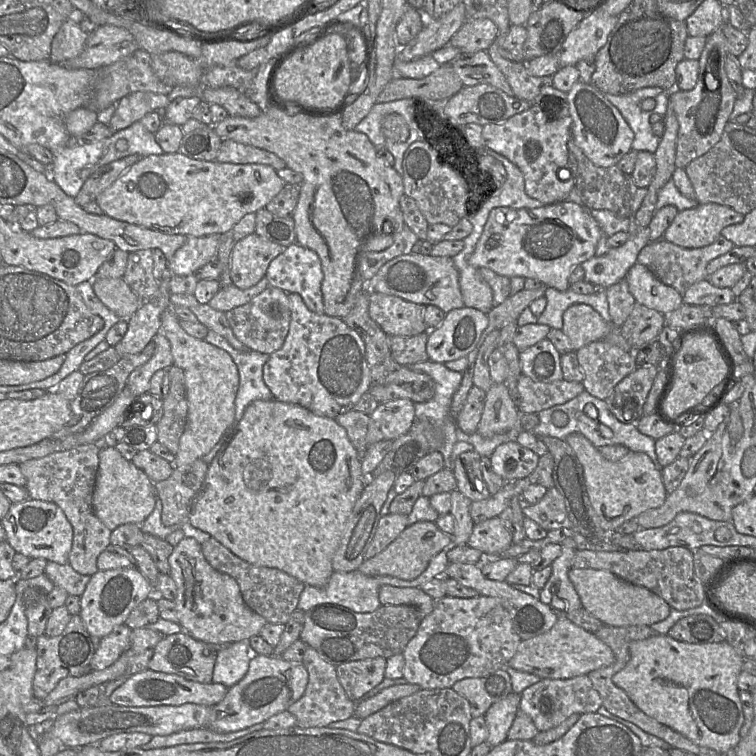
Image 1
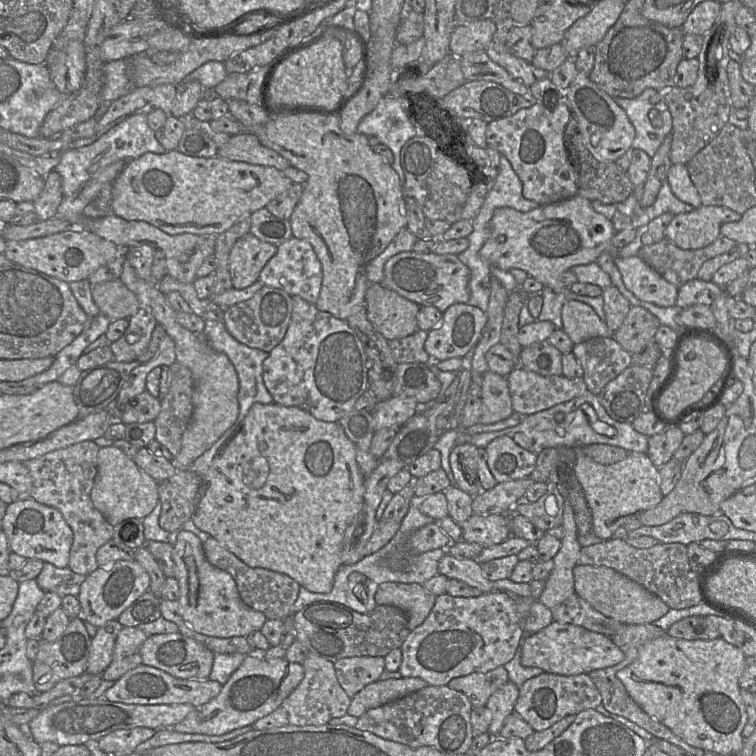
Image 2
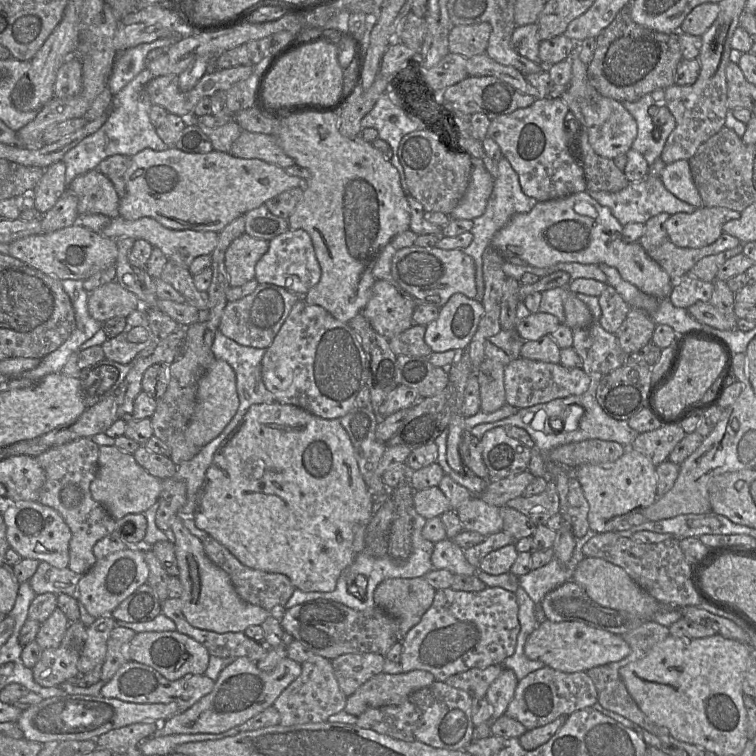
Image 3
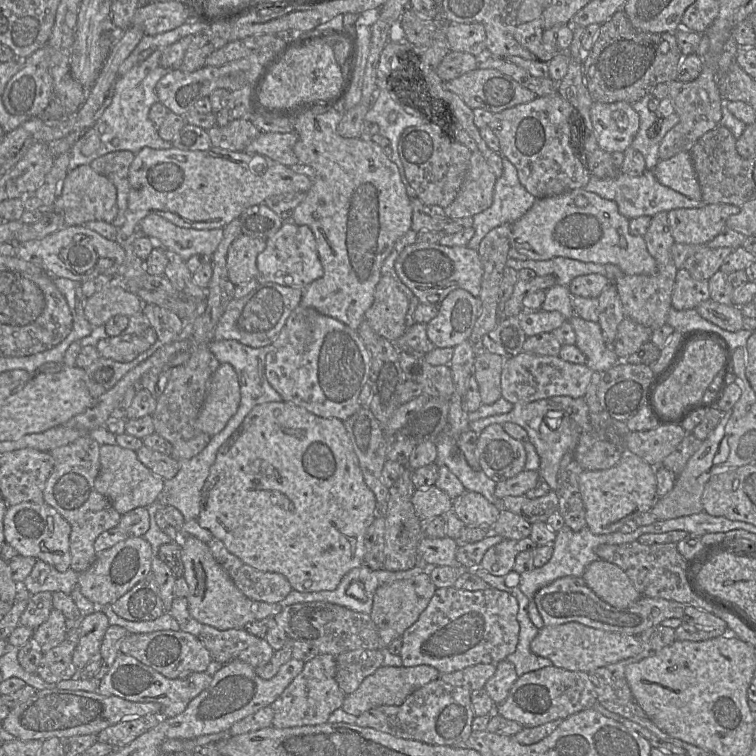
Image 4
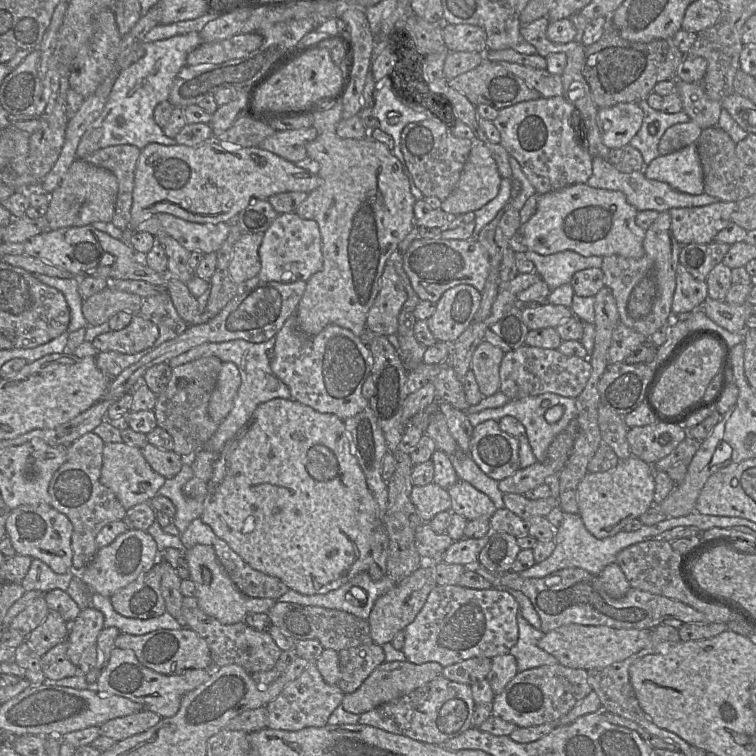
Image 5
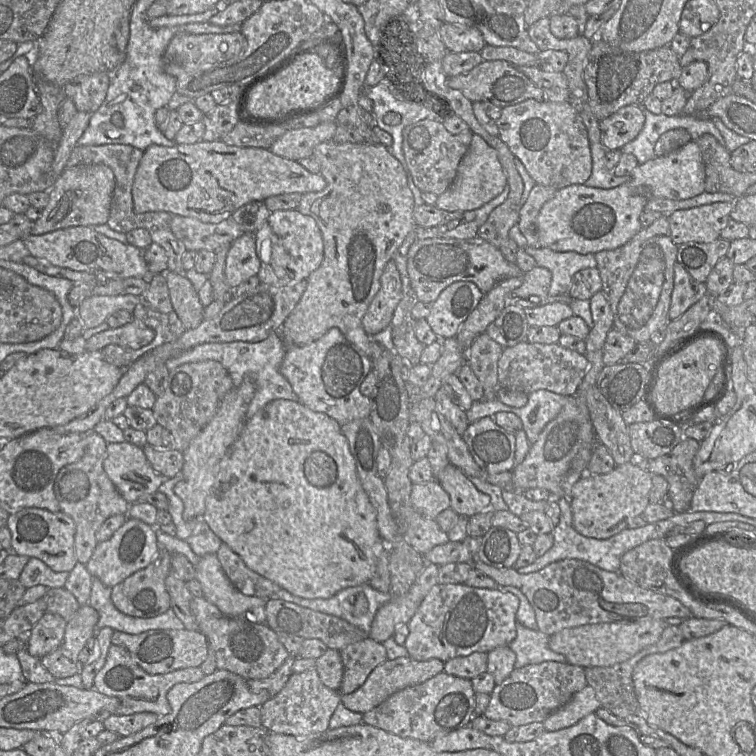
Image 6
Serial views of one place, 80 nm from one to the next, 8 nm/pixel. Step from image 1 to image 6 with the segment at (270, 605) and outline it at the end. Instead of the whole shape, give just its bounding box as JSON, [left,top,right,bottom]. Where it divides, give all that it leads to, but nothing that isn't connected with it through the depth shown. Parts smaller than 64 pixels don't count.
[216,542,282,598]

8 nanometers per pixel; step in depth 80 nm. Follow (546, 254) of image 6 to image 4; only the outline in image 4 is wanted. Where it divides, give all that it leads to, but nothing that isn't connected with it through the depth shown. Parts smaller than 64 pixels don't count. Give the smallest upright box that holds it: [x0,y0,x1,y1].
[506,257,606,287]

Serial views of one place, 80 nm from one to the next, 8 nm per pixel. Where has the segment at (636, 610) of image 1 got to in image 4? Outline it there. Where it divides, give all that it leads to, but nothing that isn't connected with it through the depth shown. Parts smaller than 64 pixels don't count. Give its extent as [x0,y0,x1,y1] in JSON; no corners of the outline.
[582,560,642,607]

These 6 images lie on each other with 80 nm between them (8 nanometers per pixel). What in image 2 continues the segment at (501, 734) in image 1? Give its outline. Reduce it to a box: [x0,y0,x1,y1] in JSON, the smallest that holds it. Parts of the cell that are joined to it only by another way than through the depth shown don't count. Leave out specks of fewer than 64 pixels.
[486,681,519,737]

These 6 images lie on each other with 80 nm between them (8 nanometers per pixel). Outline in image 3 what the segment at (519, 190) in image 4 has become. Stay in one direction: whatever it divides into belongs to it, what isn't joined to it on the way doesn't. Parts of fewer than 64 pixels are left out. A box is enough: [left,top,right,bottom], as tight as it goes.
[462,157,538,302]

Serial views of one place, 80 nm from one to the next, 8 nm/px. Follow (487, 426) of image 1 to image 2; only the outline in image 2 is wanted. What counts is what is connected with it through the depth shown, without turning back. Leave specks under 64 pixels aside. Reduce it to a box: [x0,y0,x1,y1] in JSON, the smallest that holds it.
[479,370,512,424]

